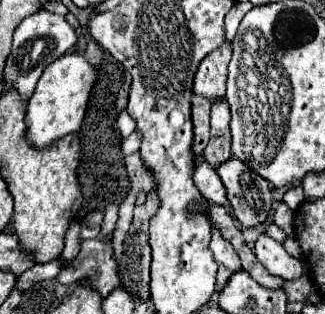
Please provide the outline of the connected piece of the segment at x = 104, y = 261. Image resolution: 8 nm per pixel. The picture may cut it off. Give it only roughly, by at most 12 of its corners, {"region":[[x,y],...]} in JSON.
{"region":[[82,241],[72,267],[58,275],[64,285],[90,279],[108,297],[118,287],[112,243]]}

